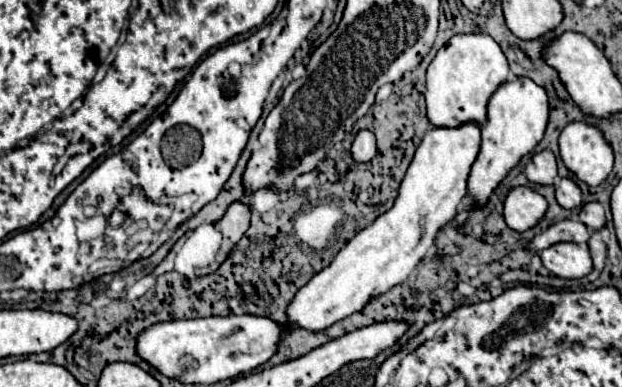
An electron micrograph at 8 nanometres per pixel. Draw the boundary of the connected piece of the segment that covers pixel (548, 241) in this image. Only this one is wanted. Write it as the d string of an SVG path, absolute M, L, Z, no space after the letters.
M559 220L555 224L551 224L545 232L537 234L533 238L533 248L537 252L557 244L557 242L575 242L575 244L585 244L589 240L589 232L585 228L583 222L575 222L575 220Z

